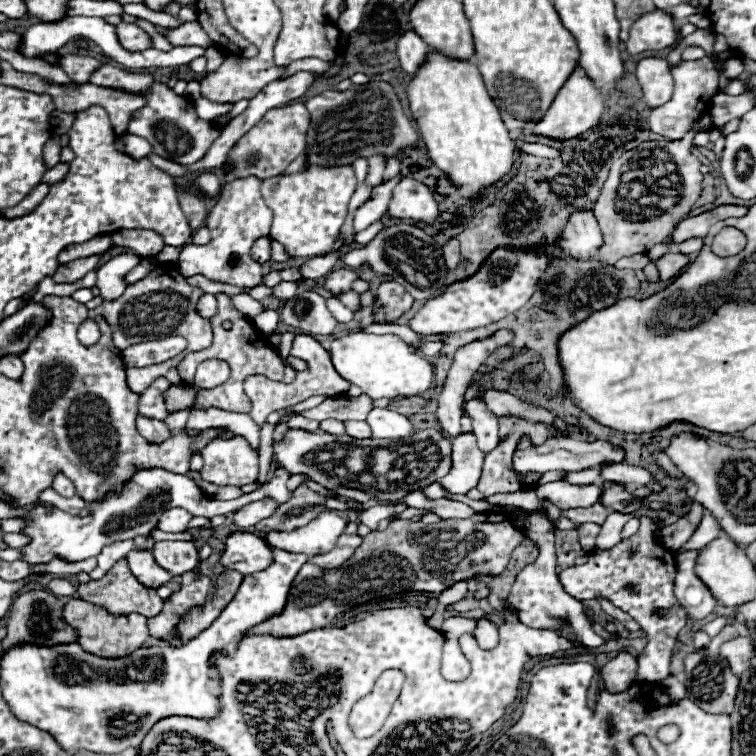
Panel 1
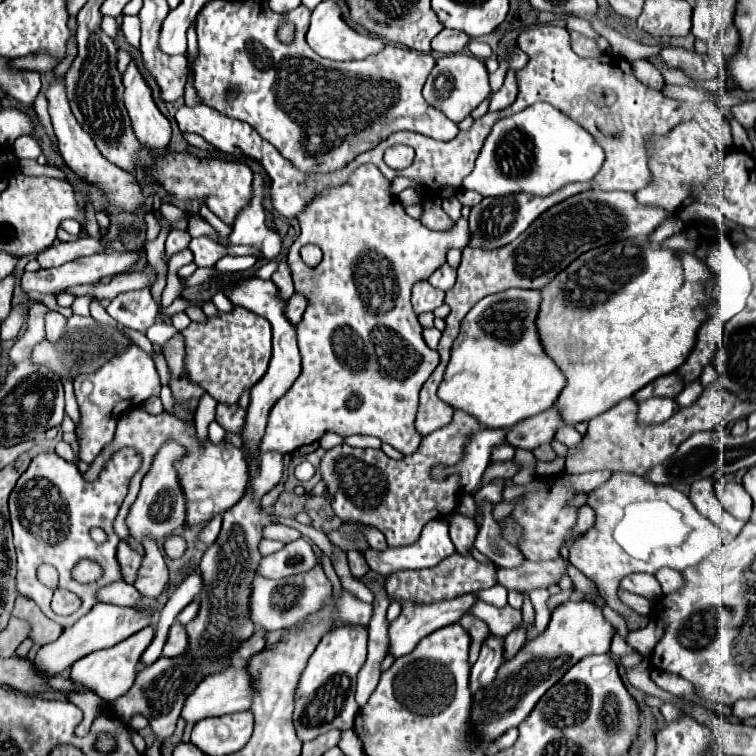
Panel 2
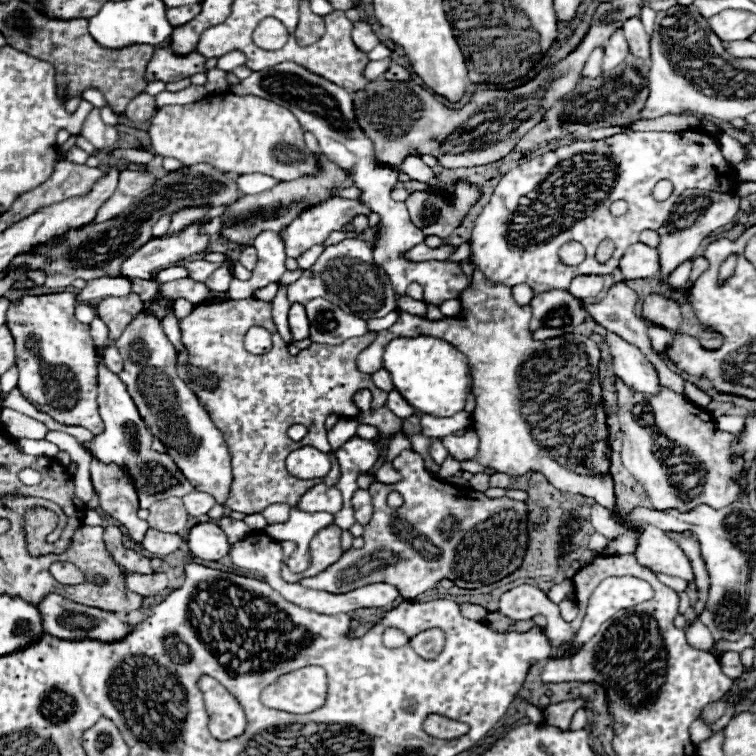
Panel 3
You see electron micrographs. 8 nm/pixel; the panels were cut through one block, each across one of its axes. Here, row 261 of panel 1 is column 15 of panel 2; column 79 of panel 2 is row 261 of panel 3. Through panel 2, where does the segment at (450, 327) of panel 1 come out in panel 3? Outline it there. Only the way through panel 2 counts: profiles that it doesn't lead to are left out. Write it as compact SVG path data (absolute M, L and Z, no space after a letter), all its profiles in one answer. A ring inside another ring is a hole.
M702 128L684 130L684 132L626 132L616 134L604 140L580 140L570 146L558 148L544 156L532 158L526 164L508 172L496 186L490 202L484 206L480 216L474 222L470 236L470 262L492 282L502 282L506 286L528 284L534 294L548 290L566 290L572 278L576 276L606 276L618 268L618 262L624 250L630 244L636 244L642 230L658 230L666 224L676 198L684 190L716 190L726 192L734 188L734 176L730 164L722 158L718 142L706 134ZM660 180L670 180L674 190L668 200L656 202L652 198L652 188ZM614 200L626 200L628 212L624 216L612 216L610 204ZM610 238L616 244L616 250L608 264L598 264L594 254L598 244ZM566 242L580 242L586 250L586 258L578 266L566 266L558 258L560 246Z

